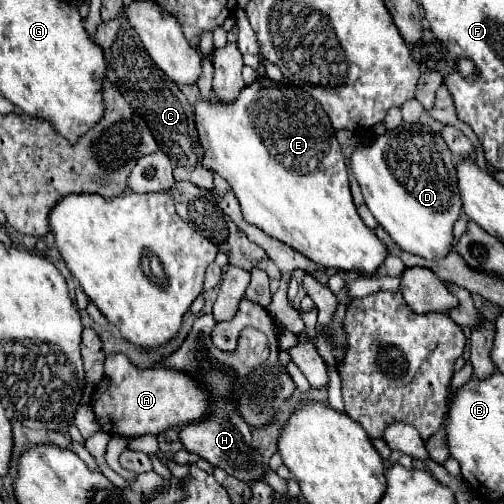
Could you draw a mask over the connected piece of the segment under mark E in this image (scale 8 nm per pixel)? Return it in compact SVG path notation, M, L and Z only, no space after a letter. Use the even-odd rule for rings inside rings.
M258 78L240 92L236 102L220 104L218 100L200 100L194 108L196 128L204 148L204 166L226 178L240 202L246 222L292 246L324 268L372 276L382 266L388 250L356 212L348 184L348 168L336 140L336 130L322 106L304 92L304 88Z

